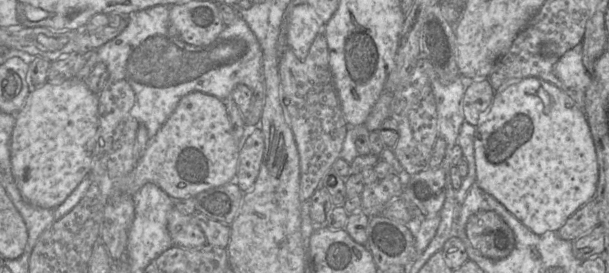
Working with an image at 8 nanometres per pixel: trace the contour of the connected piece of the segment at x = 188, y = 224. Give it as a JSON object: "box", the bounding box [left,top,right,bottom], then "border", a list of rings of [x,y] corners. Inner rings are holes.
{"box":[168,207,207,248],"border":[[[176,207],[168,215],[168,231],[174,246],[194,248],[207,243],[204,232],[192,215],[185,214]]]}

